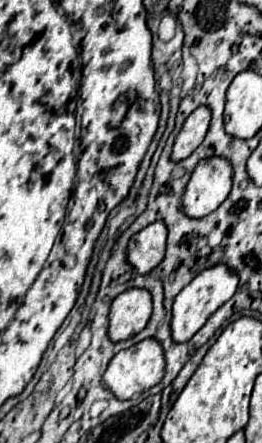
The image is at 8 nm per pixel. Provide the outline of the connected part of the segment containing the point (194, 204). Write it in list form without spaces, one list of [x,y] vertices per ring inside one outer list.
[[[222,157],[202,159],[192,171],[182,195],[184,215],[200,219],[216,211],[218,205],[228,197],[230,187],[232,187],[230,163]]]

